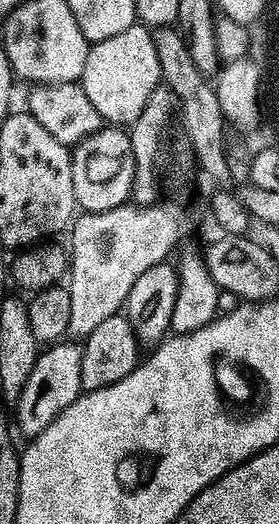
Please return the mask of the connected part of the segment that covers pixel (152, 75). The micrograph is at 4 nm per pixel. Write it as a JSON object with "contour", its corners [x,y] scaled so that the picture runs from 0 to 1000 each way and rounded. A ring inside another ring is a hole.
{"contour":[[[480,46],[455,53],[455,61],[427,61],[427,69],[330,82],[283,155],[297,176],[312,176],[312,191],[341,198],[341,214],[355,214],[362,227],[437,244],[473,240],[484,229],[498,229],[498,214],[527,206],[541,176],[556,176],[581,155],[570,107],[559,105],[538,52]]]}

